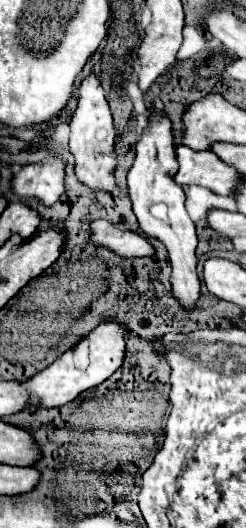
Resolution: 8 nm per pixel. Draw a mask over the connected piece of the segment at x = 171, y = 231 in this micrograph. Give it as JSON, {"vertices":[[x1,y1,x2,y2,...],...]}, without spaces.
{"vertices":[[153,110,147,126,143,128,137,142,137,158,127,174,129,198,133,202,133,212,139,220,139,228,147,238,157,238,169,252,169,264,173,268,171,284,173,296,185,306,191,308,199,298,199,278,195,272,197,256,197,234,195,224,185,210,185,194,179,184,173,182,171,174,175,172,175,152,173,152,173,134,171,120,163,110]]}

